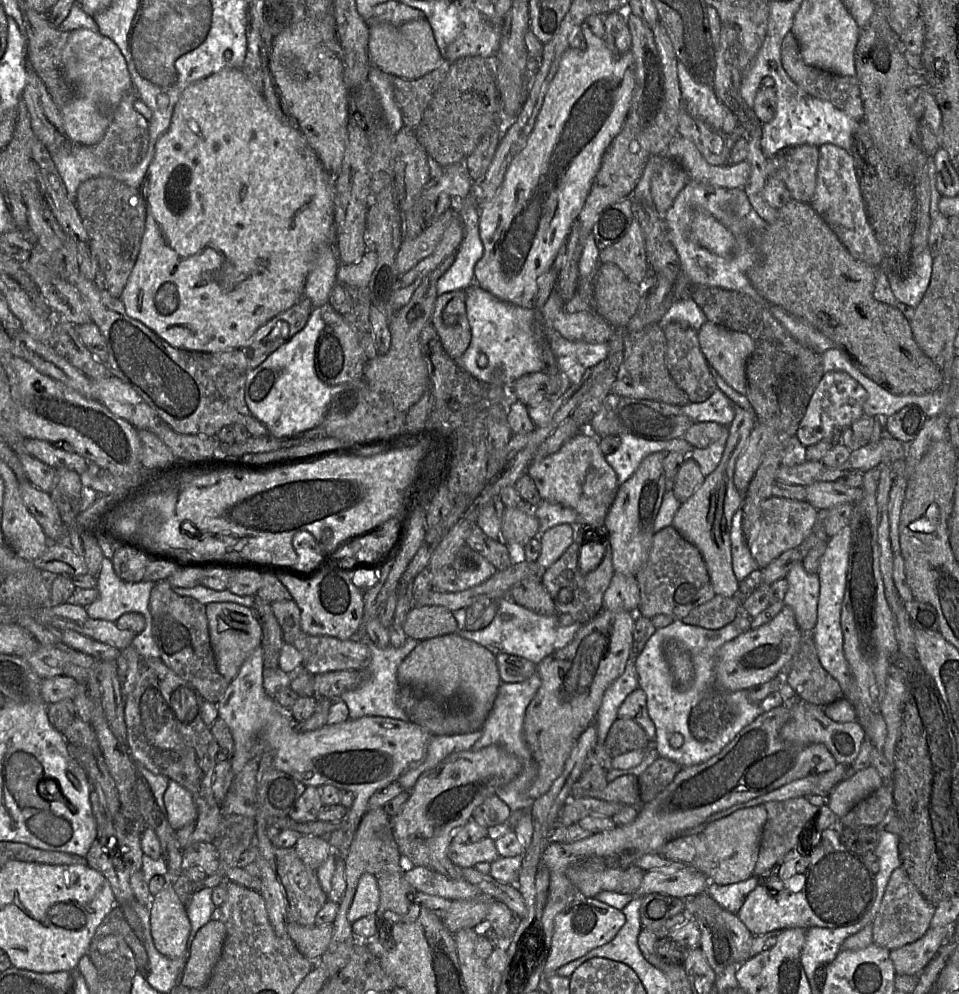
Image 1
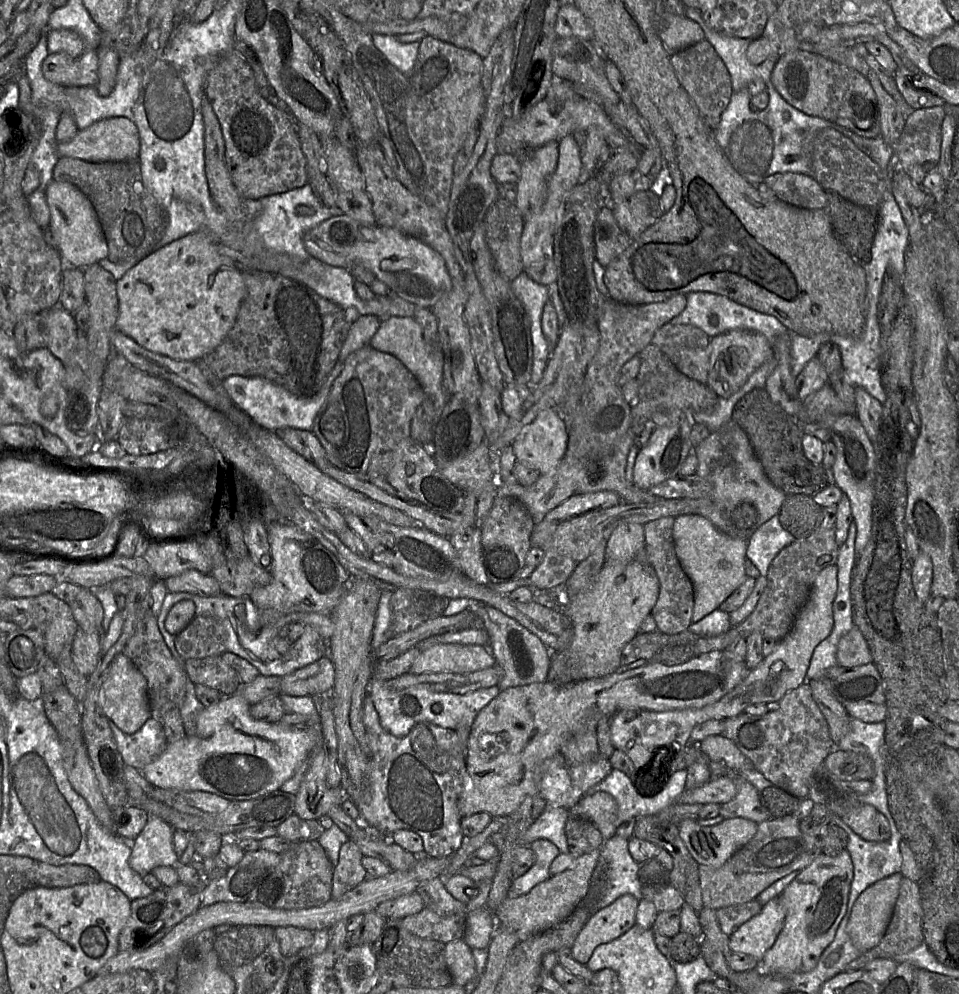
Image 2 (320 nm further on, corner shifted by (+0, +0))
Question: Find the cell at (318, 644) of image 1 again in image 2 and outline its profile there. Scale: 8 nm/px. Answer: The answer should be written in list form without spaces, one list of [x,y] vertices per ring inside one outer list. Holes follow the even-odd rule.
[[[188,570],[164,580],[167,592],[187,592],[201,596],[218,596],[221,592],[218,581],[210,574]]]

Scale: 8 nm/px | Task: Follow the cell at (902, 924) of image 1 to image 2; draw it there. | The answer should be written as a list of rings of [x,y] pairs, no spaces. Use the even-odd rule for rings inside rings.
[[[903,877],[900,884],[899,895],[895,904],[893,915],[887,926],[885,934],[880,943],[873,949],[862,953],[862,955],[846,965],[843,972],[851,972],[863,969],[869,962],[875,959],[892,959],[914,950],[924,942],[922,933],[923,909],[919,885],[908,878]]]

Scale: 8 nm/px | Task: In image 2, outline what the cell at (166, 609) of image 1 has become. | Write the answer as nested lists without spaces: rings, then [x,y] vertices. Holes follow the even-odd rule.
[[[221,655],[183,660],[183,667],[194,685],[217,689],[222,696],[233,694],[241,683],[237,671],[225,663]]]

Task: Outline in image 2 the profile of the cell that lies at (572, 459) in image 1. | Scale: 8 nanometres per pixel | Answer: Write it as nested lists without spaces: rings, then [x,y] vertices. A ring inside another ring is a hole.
[[[546,409],[521,430],[511,445],[518,461],[547,474],[564,458],[567,443],[563,419],[555,409]]]

